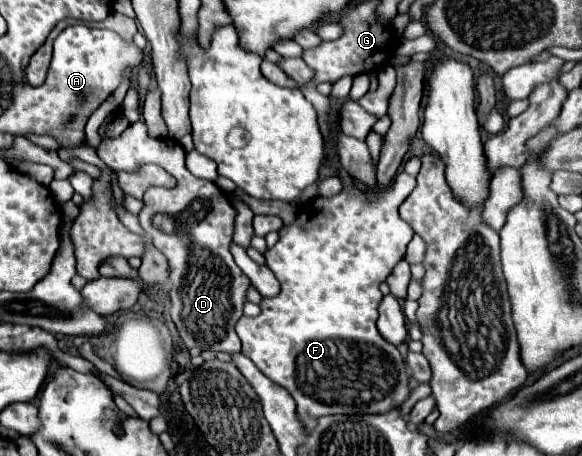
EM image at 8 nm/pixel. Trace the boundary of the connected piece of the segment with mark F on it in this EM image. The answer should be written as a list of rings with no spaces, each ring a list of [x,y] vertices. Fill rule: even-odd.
[[[406,171],[398,173],[394,177],[394,183],[390,185],[390,189],[382,191],[378,195],[376,201],[364,201],[364,191],[362,189],[344,189],[342,193],[338,193],[334,199],[312,199],[304,209],[300,209],[298,213],[298,219],[292,223],[292,225],[284,225],[282,227],[282,233],[280,233],[280,241],[270,249],[266,251],[266,263],[268,267],[272,269],[272,273],[278,277],[280,285],[282,285],[282,291],[278,297],[274,299],[262,299],[260,303],[260,309],[262,313],[258,317],[242,317],[238,321],[238,327],[236,327],[236,333],[242,341],[242,353],[268,377],[272,379],[274,383],[282,385],[296,401],[296,407],[298,407],[298,415],[300,420],[304,423],[306,429],[313,429],[316,426],[317,419],[322,415],[336,415],[336,413],[344,413],[344,415],[354,415],[354,413],[382,413],[382,411],[388,411],[390,407],[400,407],[406,399],[408,399],[408,371],[406,371],[406,363],[402,361],[402,355],[400,351],[386,343],[378,329],[376,329],[376,321],[378,321],[378,305],[382,301],[382,293],[378,289],[378,285],[386,279],[386,275],[392,271],[392,267],[404,259],[404,253],[406,253],[406,245],[410,243],[414,231],[412,227],[400,219],[398,215],[398,207],[402,205],[402,201],[414,191],[416,187],[416,177],[408,175]]]

